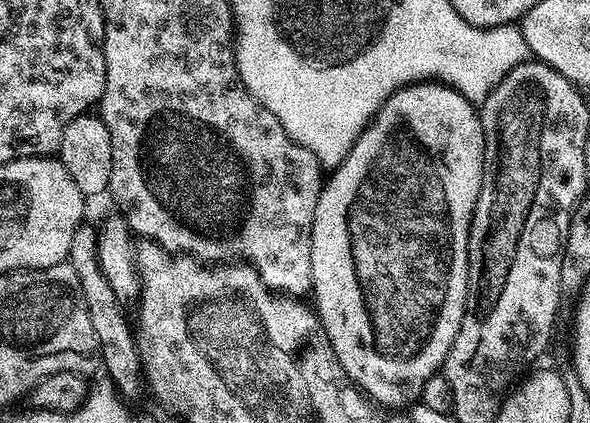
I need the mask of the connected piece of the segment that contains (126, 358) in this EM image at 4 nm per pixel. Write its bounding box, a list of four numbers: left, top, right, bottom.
[67,223,141,387]

